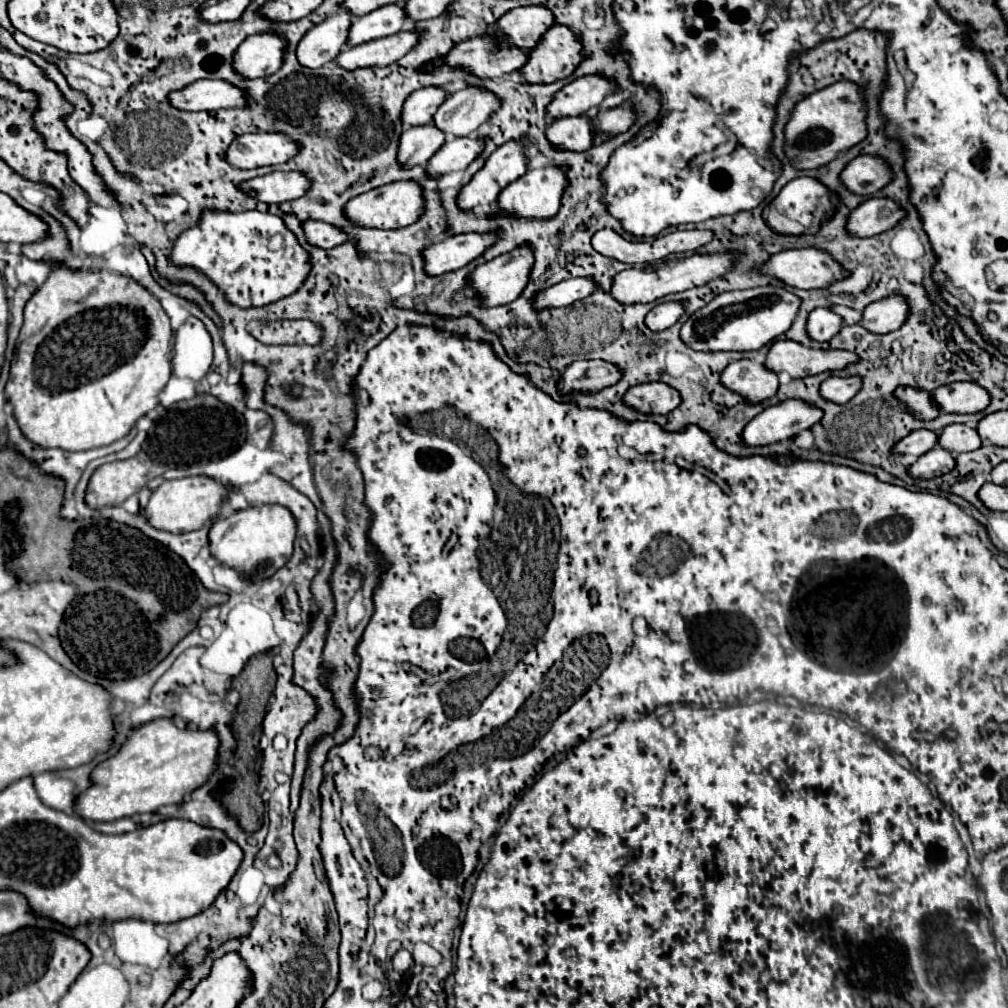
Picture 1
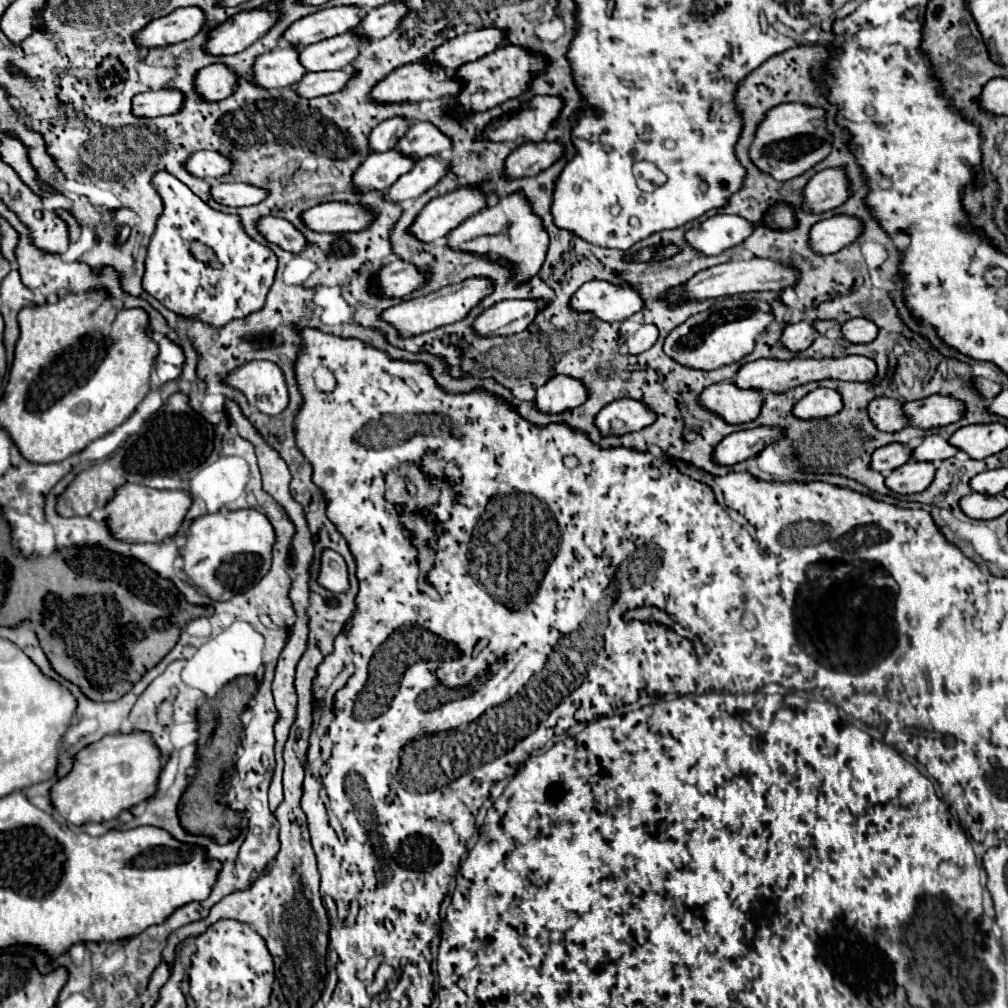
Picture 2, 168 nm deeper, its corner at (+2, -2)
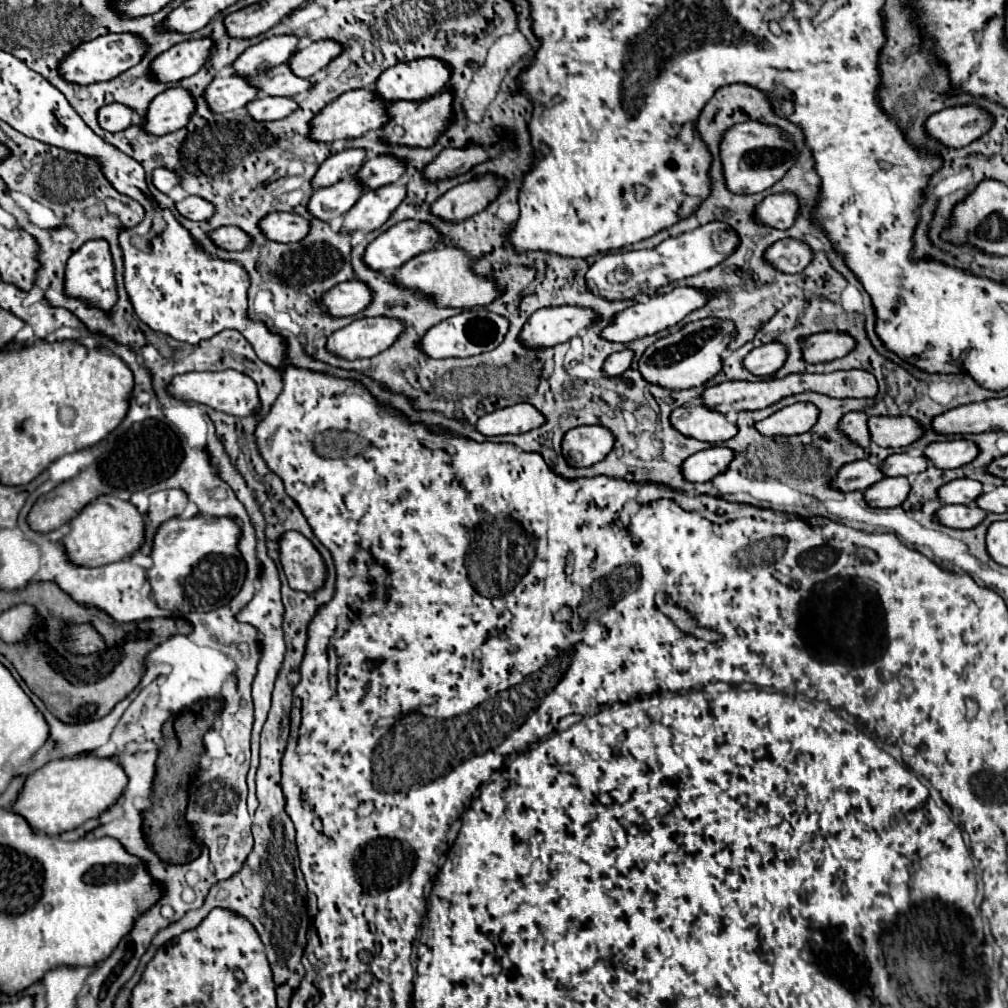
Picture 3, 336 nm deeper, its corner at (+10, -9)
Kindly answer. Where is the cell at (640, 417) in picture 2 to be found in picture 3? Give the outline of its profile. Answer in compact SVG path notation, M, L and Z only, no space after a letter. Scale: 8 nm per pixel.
M581 425L565 433L563 455L575 467L601 461L615 445L615 435L603 425Z

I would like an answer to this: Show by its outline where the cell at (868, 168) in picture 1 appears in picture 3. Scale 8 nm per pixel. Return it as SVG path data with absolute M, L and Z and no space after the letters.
M777 193L763 199L763 203L755 211L755 219L769 227L789 229L795 223L799 209L801 203L795 193Z

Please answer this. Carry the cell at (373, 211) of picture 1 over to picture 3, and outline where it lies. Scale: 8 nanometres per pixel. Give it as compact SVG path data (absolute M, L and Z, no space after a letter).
M273 213L261 221L265 235L279 243L297 243L311 231L311 221L295 213Z

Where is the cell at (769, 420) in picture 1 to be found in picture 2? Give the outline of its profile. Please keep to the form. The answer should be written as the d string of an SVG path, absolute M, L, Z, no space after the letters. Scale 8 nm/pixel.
M767 426L733 432L725 436L721 444L717 444L717 448L713 450L713 462L719 466L733 466L737 462L757 456L765 446L773 444L779 438L781 438L781 432Z

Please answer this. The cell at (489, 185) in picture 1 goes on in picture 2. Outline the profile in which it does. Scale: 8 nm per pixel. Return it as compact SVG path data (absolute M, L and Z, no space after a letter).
M459 188L431 200L409 226L409 234L419 242L433 242L487 206L487 198L473 188Z

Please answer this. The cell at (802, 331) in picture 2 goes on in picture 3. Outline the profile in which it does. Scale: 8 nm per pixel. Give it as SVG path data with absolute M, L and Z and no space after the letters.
M771 341L771 343L765 343L751 351L745 357L745 367L755 375L765 377L765 375L773 375L777 369L781 369L785 359L787 359L787 347L779 341Z

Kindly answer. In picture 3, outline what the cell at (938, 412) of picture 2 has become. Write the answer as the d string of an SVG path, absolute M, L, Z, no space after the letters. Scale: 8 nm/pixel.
M869 417L869 429L879 447L905 447L923 437L923 427L913 417Z

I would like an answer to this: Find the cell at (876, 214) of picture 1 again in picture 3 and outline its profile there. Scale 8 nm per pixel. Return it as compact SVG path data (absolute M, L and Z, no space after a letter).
M781 239L769 251L765 251L769 263L783 273L801 273L813 261L813 249L799 239Z

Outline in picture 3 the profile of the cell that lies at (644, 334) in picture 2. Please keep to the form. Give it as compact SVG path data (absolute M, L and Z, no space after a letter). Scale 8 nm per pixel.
M623 349L623 351L617 351L617 353L613 353L613 355L609 355L607 357L607 361L605 361L605 371L607 371L607 375L613 375L613 377L617 377L617 375L621 375L625 369L629 369L629 365L631 365L631 361L633 361L633 357L635 357L635 353L631 351L631 349Z

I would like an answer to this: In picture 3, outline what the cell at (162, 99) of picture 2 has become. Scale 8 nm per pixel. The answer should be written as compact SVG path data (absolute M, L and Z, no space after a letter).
M111 103L99 111L99 123L107 131L125 131L133 125L133 109L121 103Z

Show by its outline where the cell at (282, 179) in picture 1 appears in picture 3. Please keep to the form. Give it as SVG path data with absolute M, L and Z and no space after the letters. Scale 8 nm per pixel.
M191 195L191 197L185 197L183 201L177 203L177 209L181 215L189 217L189 219L195 219L195 221L205 221L205 219L211 219L215 215L215 205L203 197L197 197L197 195Z

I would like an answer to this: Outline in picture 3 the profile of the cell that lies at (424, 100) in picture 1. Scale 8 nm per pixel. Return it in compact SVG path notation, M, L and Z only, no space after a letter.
M345 149L337 155L331 155L317 171L315 179L313 179L313 187L327 187L327 185L333 185L341 179L349 179L353 177L361 167L363 167L363 161L365 161L365 155L367 151L365 149Z

